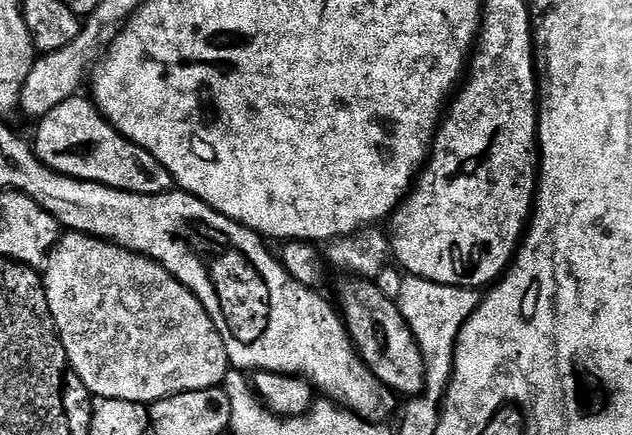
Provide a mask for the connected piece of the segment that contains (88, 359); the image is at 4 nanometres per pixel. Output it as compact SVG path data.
M70 230L59 239L58 243L46 257L44 265L44 281L51 307L52 318L58 327L58 335L63 342L69 367L74 370L73 375L81 380L91 394L91 397L104 400L131 400L137 404L153 405L154 401L162 400L165 396L172 396L175 392L194 392L200 388L216 388L223 382L226 371L231 371L230 355L226 353L226 344L222 341L219 325L206 313L205 306L196 299L183 284L172 282L170 271L161 266L150 268L130 268L131 249L103 239L101 236L87 235L82 231Z

